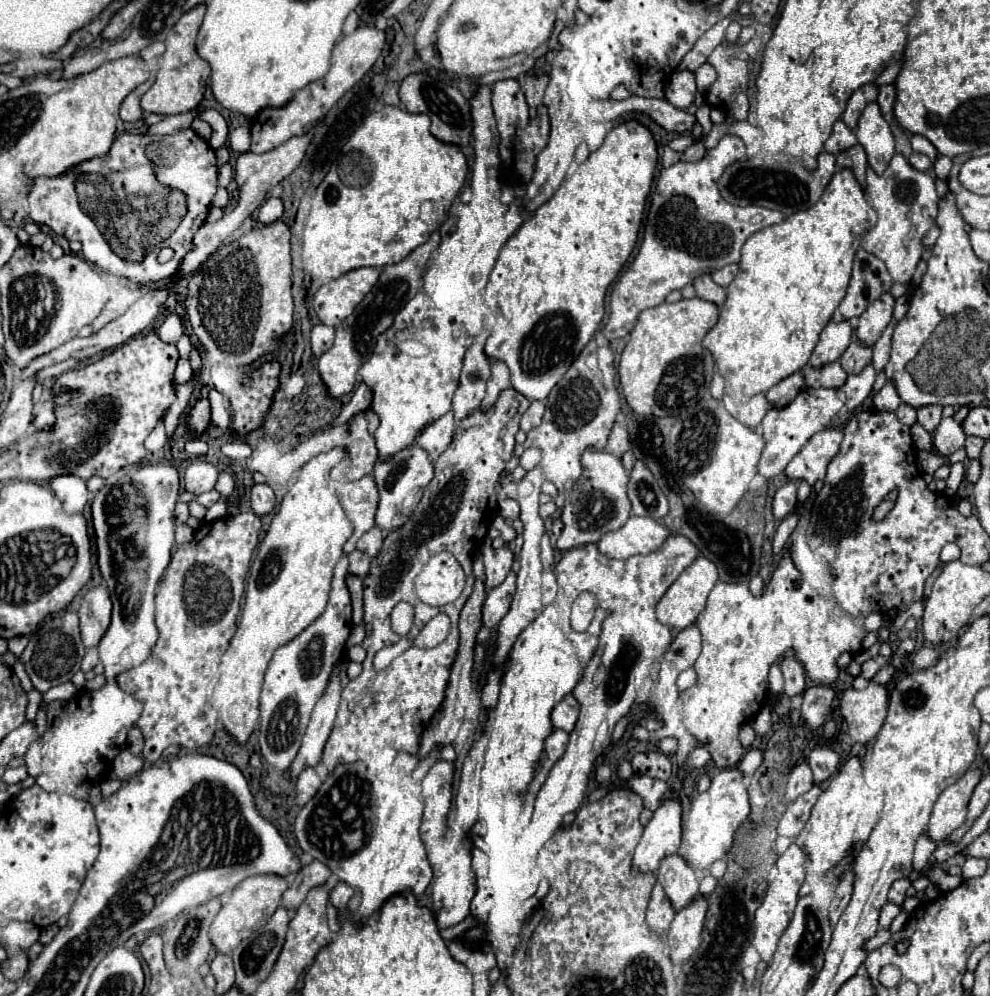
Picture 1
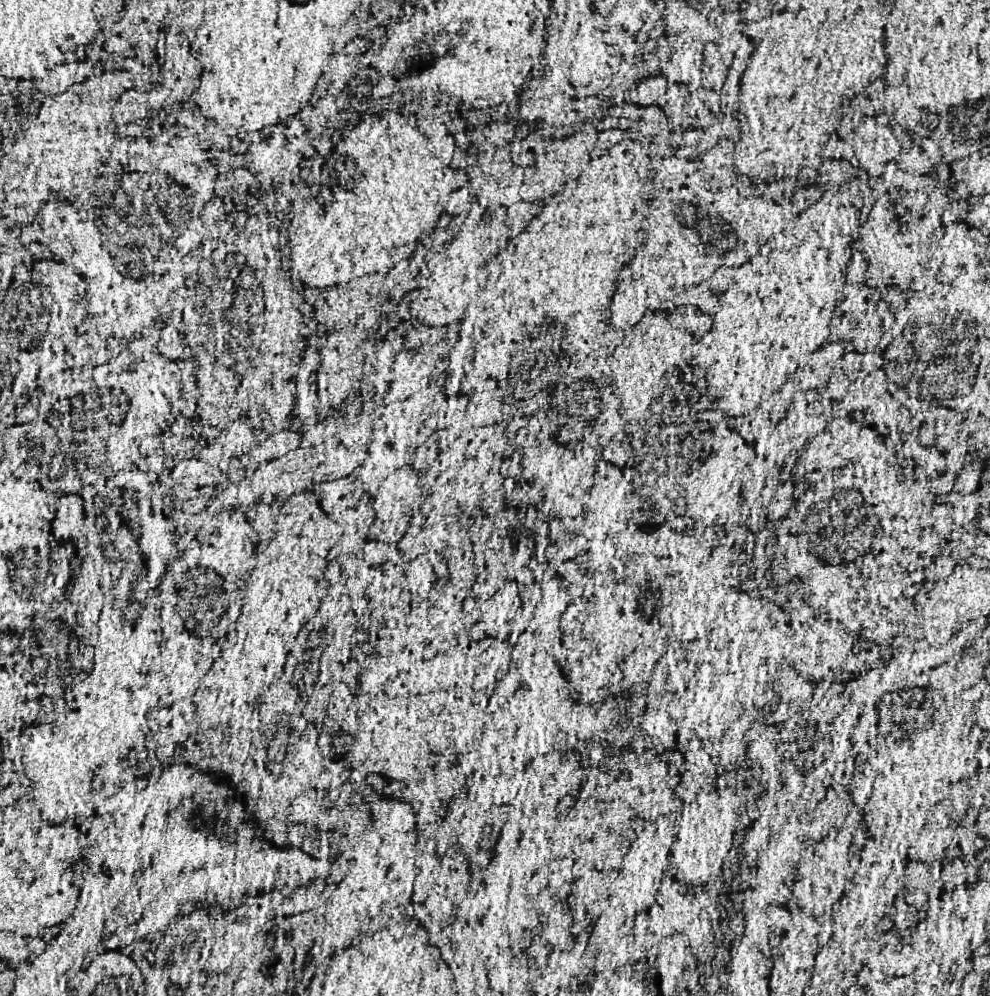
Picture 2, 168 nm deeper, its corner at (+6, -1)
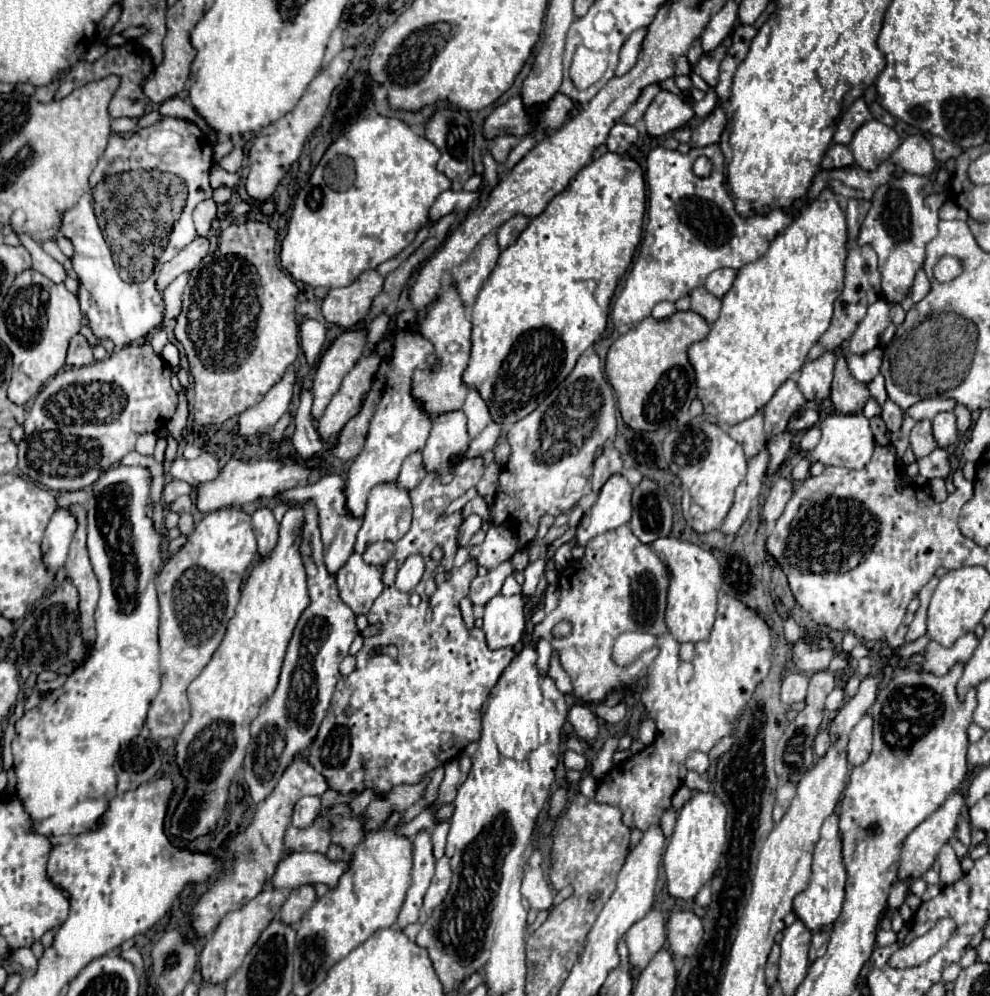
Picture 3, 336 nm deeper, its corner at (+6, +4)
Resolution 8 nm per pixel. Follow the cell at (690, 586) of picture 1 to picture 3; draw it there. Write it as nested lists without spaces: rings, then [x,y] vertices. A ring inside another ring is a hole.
[[[664,537],[650,545],[670,571],[667,592],[666,625],[678,643],[700,643],[710,637],[716,619],[716,599],[722,585],[722,573],[716,557],[688,541]]]

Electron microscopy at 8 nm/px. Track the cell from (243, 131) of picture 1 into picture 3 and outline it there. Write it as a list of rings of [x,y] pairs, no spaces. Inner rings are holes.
[[[236,147],[228,157],[224,157],[222,161],[216,161],[214,165],[222,167],[224,171],[230,171],[230,173],[238,173],[240,171],[240,163],[242,163],[242,149]]]

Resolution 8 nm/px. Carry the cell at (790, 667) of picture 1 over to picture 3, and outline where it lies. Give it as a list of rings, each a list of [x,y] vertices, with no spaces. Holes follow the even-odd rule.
[[[790,673],[782,679],[782,703],[790,707],[792,703],[804,701],[808,689],[808,675],[804,673]]]

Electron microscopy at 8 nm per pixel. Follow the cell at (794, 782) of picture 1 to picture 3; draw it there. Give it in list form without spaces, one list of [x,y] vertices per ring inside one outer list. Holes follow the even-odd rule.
[[[790,781],[778,785],[776,803],[774,803],[774,817],[772,817],[774,823],[778,823],[778,821],[784,817],[786,809],[790,807],[790,801],[794,799],[794,793],[796,793],[796,785],[790,785]]]

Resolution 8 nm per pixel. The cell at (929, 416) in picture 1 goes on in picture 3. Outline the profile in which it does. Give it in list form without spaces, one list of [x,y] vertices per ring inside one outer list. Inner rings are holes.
[[[928,419],[916,421],[916,425],[910,433],[910,447],[916,455],[916,459],[930,455],[938,447],[936,441],[934,441],[934,435],[932,435],[932,423]]]

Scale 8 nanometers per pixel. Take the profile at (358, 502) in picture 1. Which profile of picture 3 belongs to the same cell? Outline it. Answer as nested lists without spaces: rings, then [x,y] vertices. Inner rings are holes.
[[[324,475],[314,485],[298,485],[298,487],[286,489],[284,493],[278,495],[278,501],[290,501],[290,503],[302,503],[302,501],[308,501],[308,499],[312,499],[314,505],[318,507],[320,531],[322,531],[322,543],[324,543],[324,563],[326,563],[326,569],[330,571],[330,575],[334,575],[334,573],[338,573],[338,569],[342,569],[342,565],[352,555],[354,543],[356,543],[358,525],[362,525],[362,519],[346,517],[344,479],[340,475]]]

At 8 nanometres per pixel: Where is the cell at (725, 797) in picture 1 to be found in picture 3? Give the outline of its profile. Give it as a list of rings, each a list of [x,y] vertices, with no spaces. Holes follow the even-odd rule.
[[[696,793],[680,809],[674,833],[662,857],[666,873],[666,889],[670,897],[694,901],[698,891],[712,879],[728,843],[725,827],[726,807],[722,805],[722,801],[718,801],[718,797],[714,797],[714,793]]]

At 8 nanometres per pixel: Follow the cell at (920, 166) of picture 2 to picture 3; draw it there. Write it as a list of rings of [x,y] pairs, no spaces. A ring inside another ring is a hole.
[[[922,133],[910,135],[902,145],[890,155],[890,161],[906,173],[930,177],[936,169],[936,159],[932,155],[932,145]]]

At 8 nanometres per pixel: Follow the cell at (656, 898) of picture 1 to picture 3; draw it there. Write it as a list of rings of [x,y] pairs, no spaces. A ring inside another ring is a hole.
[[[652,909],[642,921],[634,923],[628,929],[624,941],[628,945],[630,965],[642,971],[666,943],[662,913]]]

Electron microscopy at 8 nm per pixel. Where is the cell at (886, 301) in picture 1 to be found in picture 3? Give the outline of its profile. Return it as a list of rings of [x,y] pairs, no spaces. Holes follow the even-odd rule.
[[[878,299],[870,305],[866,317],[860,321],[856,333],[850,339],[850,351],[854,355],[864,355],[878,347],[882,333],[890,325],[890,307],[886,301]]]

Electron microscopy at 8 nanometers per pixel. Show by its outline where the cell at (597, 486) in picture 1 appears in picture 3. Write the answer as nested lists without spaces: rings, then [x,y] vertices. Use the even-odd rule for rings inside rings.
[[[614,475],[602,487],[596,503],[584,513],[576,529],[576,545],[584,547],[596,535],[628,523],[630,515],[632,515],[632,485],[622,475]]]

